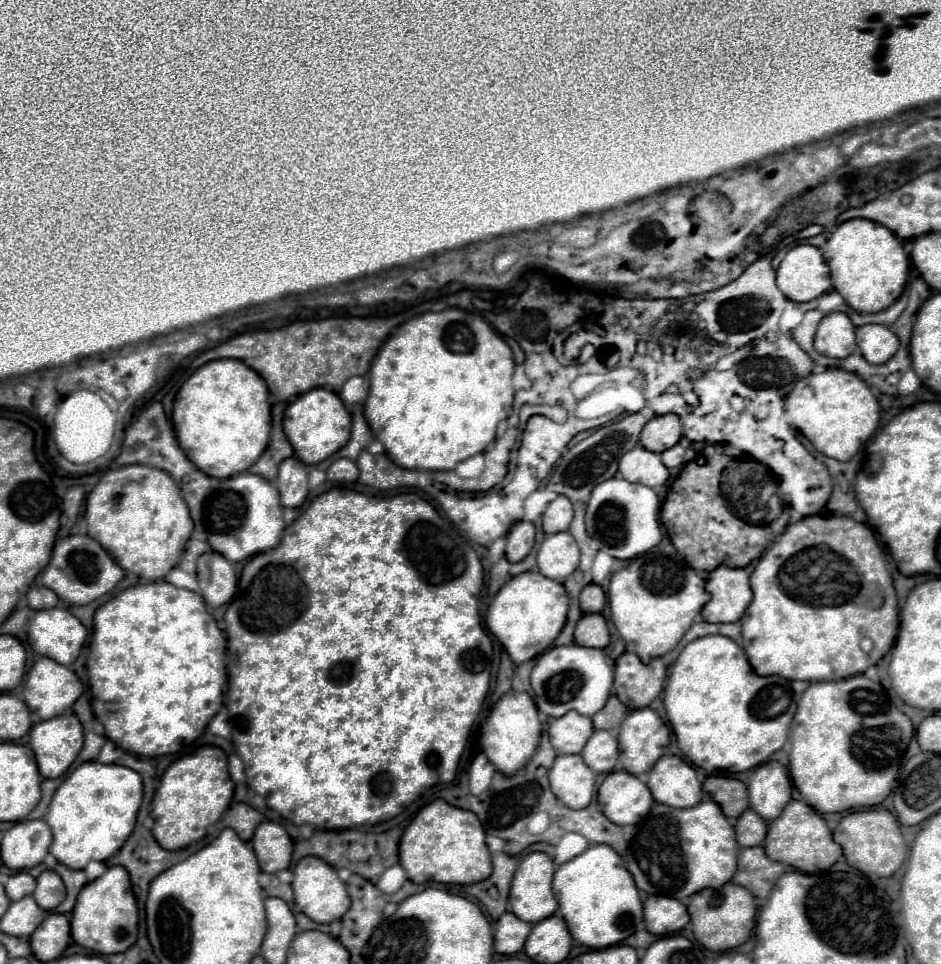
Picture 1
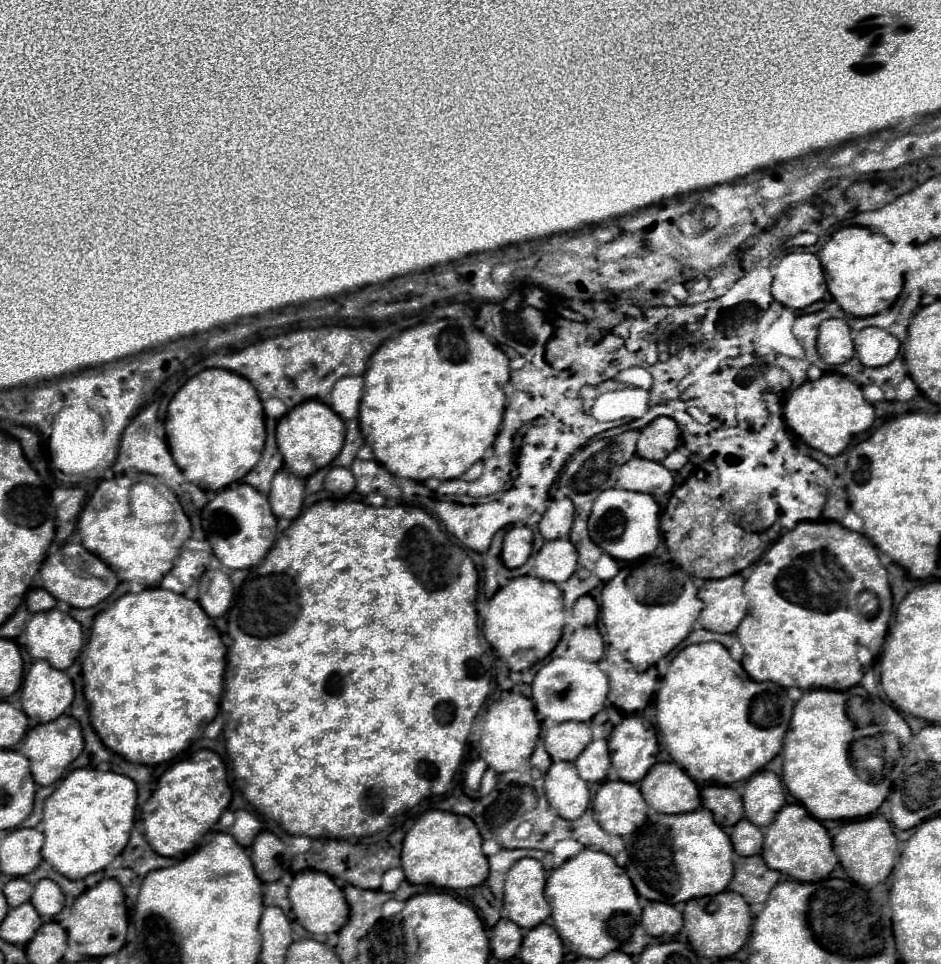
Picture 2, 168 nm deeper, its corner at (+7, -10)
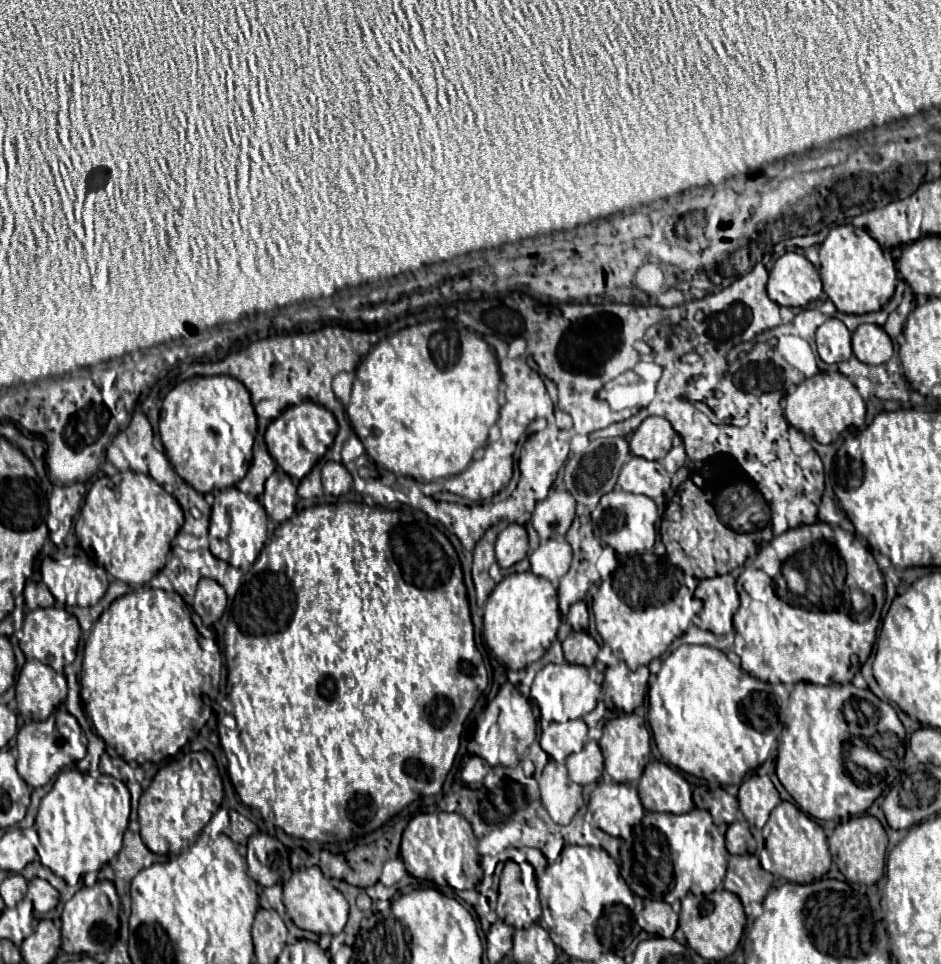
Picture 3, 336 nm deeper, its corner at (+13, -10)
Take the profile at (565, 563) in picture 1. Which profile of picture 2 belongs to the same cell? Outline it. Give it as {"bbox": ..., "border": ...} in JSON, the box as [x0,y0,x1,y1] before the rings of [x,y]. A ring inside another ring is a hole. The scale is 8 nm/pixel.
{"bbox":[536,539,576,583],"border":[[[568,539],[548,541],[536,553],[536,577],[550,583],[564,583],[576,573],[576,551]]]}

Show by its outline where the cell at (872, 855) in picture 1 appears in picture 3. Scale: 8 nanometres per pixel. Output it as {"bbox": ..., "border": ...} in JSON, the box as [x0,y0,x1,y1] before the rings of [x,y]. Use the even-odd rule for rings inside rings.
{"bbox":[828,813,888,885],"border":[[[866,813],[840,823],[834,835],[828,839],[832,861],[838,865],[842,875],[852,883],[874,885],[884,875],[884,857],[887,856],[888,837],[882,823]]]}

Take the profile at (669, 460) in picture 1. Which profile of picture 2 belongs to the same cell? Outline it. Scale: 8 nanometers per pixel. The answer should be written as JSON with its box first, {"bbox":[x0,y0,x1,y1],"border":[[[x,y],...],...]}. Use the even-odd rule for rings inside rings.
{"bbox":[662,447,686,471],"border":[[[680,447],[674,449],[670,455],[666,455],[664,461],[662,461],[662,465],[664,465],[668,471],[678,471],[684,463],[686,463],[686,451],[680,453]]]}

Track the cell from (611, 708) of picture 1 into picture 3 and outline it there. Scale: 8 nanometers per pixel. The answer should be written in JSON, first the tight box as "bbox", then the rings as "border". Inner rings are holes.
{"bbox":[583,701,607,728],"border":[[[602,701],[597,703],[593,711],[583,717],[585,723],[589,728],[595,727],[598,722],[604,717],[607,709]]]}

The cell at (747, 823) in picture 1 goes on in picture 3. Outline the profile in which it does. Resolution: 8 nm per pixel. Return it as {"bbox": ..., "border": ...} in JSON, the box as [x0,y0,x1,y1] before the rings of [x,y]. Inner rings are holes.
{"bbox":[726,821,757,855],"border":[[[736,821],[728,827],[726,849],[730,855],[756,854],[757,842],[750,833],[747,822]]]}

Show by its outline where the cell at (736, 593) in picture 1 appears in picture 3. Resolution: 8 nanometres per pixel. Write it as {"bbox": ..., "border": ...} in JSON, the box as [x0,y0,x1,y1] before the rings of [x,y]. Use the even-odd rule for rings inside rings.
{"bbox":[696,573,740,635],"border":[[[728,573],[702,579],[696,587],[696,597],[704,603],[700,611],[700,629],[714,635],[730,633],[732,617],[740,605],[738,593],[734,589],[734,577]]]}

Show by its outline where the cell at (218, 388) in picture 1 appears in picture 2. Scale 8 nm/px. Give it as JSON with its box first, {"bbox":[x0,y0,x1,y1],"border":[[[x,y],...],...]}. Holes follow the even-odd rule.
{"bbox":[166,369,264,491],"border":[[[204,369],[194,375],[170,401],[166,437],[172,457],[186,479],[202,489],[218,491],[242,479],[262,457],[264,409],[248,379],[228,369]]]}

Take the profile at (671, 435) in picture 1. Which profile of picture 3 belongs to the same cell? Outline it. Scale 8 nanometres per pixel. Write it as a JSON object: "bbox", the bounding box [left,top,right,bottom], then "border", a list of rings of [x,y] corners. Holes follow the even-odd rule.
{"bbox":[628,417,676,461],"border":[[[646,417],[640,427],[628,437],[630,451],[638,457],[658,461],[664,459],[672,447],[676,431],[664,417]]]}

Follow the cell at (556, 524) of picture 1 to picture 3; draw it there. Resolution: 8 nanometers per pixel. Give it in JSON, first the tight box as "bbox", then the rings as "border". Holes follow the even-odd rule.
{"bbox":[532,489,576,539],"border":[[[552,489],[550,495],[536,503],[532,511],[532,525],[540,539],[552,539],[556,535],[566,535],[576,517],[576,499],[568,491]]]}

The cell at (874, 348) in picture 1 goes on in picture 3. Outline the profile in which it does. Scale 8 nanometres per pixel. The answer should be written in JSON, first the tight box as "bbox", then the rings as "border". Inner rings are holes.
{"bbox":[852,325,894,365],"border":[[[860,325],[852,335],[852,351],[862,363],[882,365],[892,357],[894,347],[884,327]]]}

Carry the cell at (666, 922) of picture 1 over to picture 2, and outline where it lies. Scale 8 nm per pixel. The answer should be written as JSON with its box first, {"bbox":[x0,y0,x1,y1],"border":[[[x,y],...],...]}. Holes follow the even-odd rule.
{"bbox":[642,903,682,937],"border":[[[646,903],[642,925],[652,937],[672,937],[682,929],[682,915],[668,903]]]}

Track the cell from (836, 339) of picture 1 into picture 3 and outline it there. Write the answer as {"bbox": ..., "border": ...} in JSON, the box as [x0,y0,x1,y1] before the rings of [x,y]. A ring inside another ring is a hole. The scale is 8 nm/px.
{"bbox":[816,319,852,363],"border":[[[826,319],[824,325],[816,331],[816,343],[818,343],[818,355],[824,363],[840,363],[844,359],[852,357],[852,333],[848,327],[836,319]]]}

